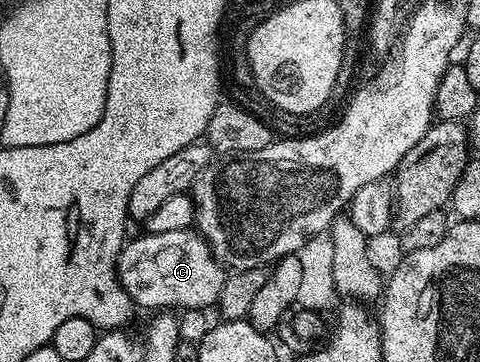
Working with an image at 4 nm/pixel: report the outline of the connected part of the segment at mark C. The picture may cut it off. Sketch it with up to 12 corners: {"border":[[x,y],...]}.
{"border":[[197,230],[118,255],[139,308],[210,309],[227,272]]}

